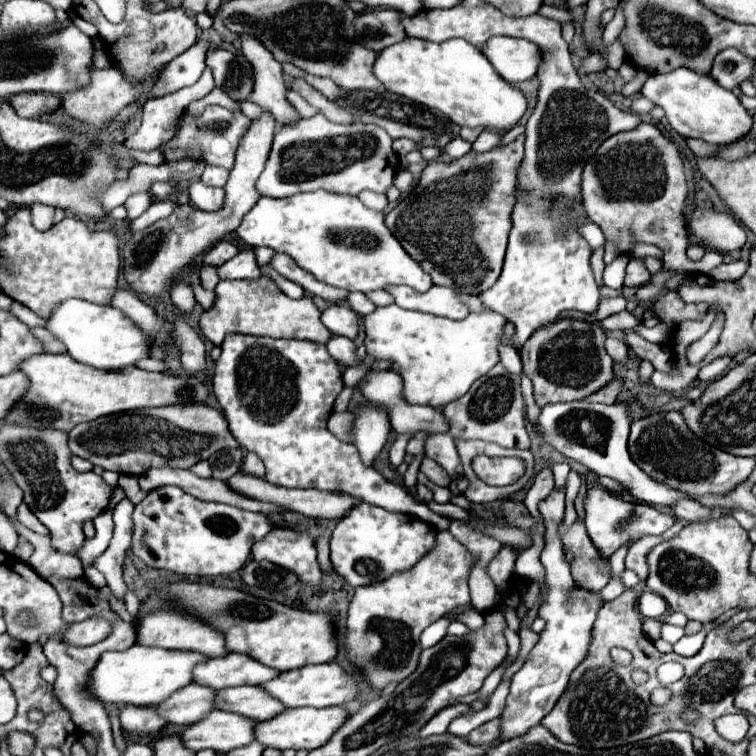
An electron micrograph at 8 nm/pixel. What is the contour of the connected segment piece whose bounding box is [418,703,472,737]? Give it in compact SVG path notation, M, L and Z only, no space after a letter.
M458 703L458 705L452 705L452 707L446 707L444 711L440 711L438 715L434 715L434 719L430 719L430 723L426 723L422 729L420 729L420 737L430 737L430 735L436 735L436 733L446 733L448 731L448 725L460 717L460 715L468 715L472 713L472 707L470 705L464 705L464 703Z

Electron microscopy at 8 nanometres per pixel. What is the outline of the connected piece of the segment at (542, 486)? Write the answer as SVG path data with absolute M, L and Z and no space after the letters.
M542 463L538 467L538 473L534 475L534 483L528 489L526 497L524 497L524 505L528 507L528 511L532 513L532 517L542 517L536 509L538 509L538 501L542 501L544 497L550 495L550 491L554 489L554 481L552 481L552 467Z

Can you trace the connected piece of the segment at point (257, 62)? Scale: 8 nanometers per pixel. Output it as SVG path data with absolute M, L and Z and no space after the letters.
M242 35L242 53L254 65L254 93L248 101L258 103L266 109L278 123L294 123L300 119L298 111L286 99L286 81L282 65L272 57L272 53L250 35Z

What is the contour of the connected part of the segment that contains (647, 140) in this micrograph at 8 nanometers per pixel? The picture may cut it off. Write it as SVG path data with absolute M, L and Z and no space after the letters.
M642 123L632 131L622 131L606 139L586 161L582 171L582 205L586 215L602 227L608 241L618 245L620 255L628 255L634 243L652 243L664 249L666 257L662 263L668 271L708 275L722 263L723 255L710 249L698 261L688 259L686 199L688 183L680 151L650 123Z

